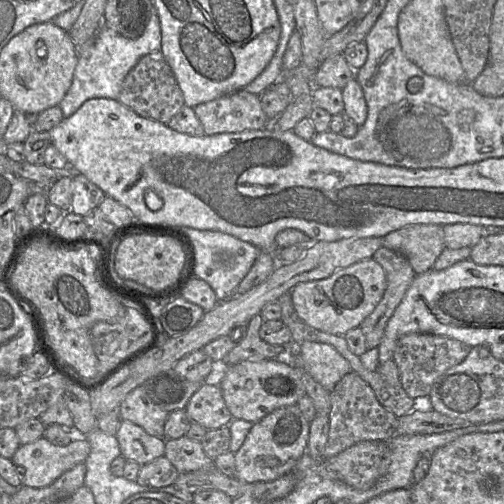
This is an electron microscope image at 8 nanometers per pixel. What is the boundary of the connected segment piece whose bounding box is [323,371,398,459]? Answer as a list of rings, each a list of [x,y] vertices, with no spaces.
[[[347,373],[330,392],[329,432],[323,458],[331,458],[361,441],[385,441],[396,435],[398,417],[377,399],[372,388],[356,373]]]

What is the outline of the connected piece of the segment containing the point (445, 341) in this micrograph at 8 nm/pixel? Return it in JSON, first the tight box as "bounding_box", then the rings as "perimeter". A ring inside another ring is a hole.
{"bounding_box":[393,333,472,405],"perimeter":[[[412,333],[402,336],[396,343],[393,360],[397,365],[400,382],[403,390],[415,401],[421,401],[419,405],[425,405],[432,385],[449,368],[461,363],[469,354],[472,347],[469,345],[445,336],[439,336],[429,333]]]}

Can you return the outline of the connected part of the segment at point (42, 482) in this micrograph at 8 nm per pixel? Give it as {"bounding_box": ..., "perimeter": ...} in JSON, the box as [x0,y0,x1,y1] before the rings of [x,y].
{"bounding_box":[11,435,89,488],"perimeter":[[[79,435],[64,447],[55,446],[41,437],[32,443],[20,445],[11,461],[25,469],[22,485],[43,488],[75,465],[84,463],[89,453],[89,443]]]}

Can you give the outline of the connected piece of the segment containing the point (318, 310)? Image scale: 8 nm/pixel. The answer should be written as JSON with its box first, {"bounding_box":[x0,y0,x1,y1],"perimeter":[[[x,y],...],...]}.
{"bounding_box":[291,258,387,335],"perimeter":[[[366,258],[348,267],[338,269],[321,280],[301,282],[291,291],[291,300],[298,316],[309,326],[329,334],[342,335],[360,327],[381,301],[387,286],[383,268]]]}

